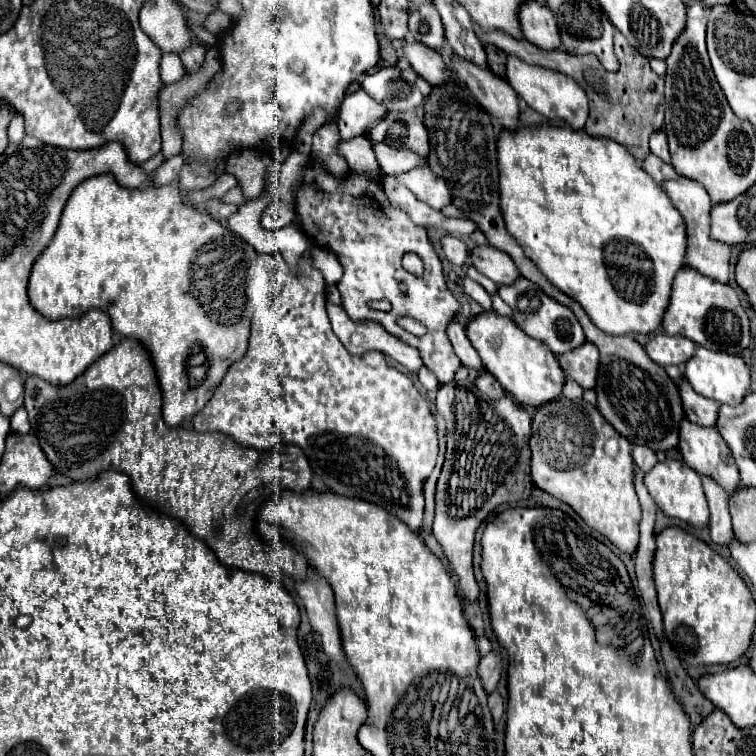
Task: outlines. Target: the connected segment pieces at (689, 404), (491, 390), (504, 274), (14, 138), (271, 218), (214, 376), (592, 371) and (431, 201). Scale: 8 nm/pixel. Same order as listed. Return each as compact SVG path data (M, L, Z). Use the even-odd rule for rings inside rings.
M682 378L676 384L678 384L678 390L680 390L682 408L684 408L686 418L692 420L694 424L700 424L700 426L714 426L720 404L712 398L706 398L702 394L694 392L694 388L688 384L686 378Z
M484 372L480 374L476 380L474 380L476 388L480 388L480 392L484 392L488 398L492 400L498 400L500 396L504 396L504 388L500 386L500 382L490 374L490 372Z
M476 246L470 250L470 262L476 266L480 274L490 278L494 284L512 284L520 272L516 272L516 266L512 264L512 258L494 248L494 246Z
M16 114L8 126L8 136L12 144L18 144L24 138L24 120L20 114Z
M270 204L262 216L262 226L268 230L280 230L292 222L294 210L284 208L282 204Z
M104 174L104 176L92 176L92 180L84 180L84 182L80 182L72 190L72 196L68 198L68 202L64 206L64 212L62 212L62 218L60 218L56 234L52 236L52 240L44 248L44 252L34 260L32 272L30 272L30 282L28 282L28 298L30 298L32 308L38 314L42 314L46 320L52 320L52 322L62 320L62 318L80 318L80 316L84 316L92 308L102 308L102 312L106 312L110 316L112 330L120 338L138 340L144 346L144 350L148 350L148 356L152 356L150 362L156 368L156 378L158 378L160 392L162 392L162 420L166 422L166 426L180 426L186 420L194 418L204 408L204 404L210 400L212 392L216 390L216 386L224 378L224 372L228 370L228 366L234 364L236 360L240 360L240 356L246 354L246 350L248 350L248 338L250 338L250 318L252 319L254 312L260 312L262 308L268 308L268 302L272 300L270 298L270 270L272 268L264 266L264 258L266 256L276 256L276 254L261 254L257 255L258 258L256 258L256 254L256 250L250 244L246 244L240 236L232 234L220 222L212 220L204 210L194 208L194 206L186 206L182 202L182 188L180 188L178 182L162 186L162 188L122 188L108 174ZM194 348L200 348L206 354L206 368L208 368L206 378L196 388L192 388L190 382L188 382L188 360L190 360Z
M584 342L568 354L560 354L558 362L566 376L576 380L582 388L594 388L598 374L598 348L592 342Z
M428 166L412 168L408 172L396 174L394 178L402 186L406 186L420 202L424 202L436 210L448 206L452 200L448 196L448 188L444 188L444 180L440 180L440 176L436 176Z

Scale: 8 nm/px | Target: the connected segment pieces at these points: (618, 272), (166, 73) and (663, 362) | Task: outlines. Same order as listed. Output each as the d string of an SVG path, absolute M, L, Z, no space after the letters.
M540 124L540 126L522 126L516 130L502 130L498 138L498 190L500 190L500 210L504 216L506 230L514 236L514 240L522 246L524 254L540 268L540 272L558 286L564 294L572 296L576 302L582 304L582 308L588 312L592 322L608 332L608 334L648 334L658 330L662 322L662 314L666 310L668 298L670 298L670 286L678 272L678 268L684 266L684 254L686 254L686 228L680 212L672 206L668 194L656 184L642 166L628 154L628 150L614 140L608 138L596 138L590 136L584 130L574 130L570 126L552 126L552 124Z
M164 54L162 56L162 64L160 64L160 70L162 70L162 80L164 84L170 84L170 82L178 82L182 76L184 76L184 64L180 60L178 54Z
M658 330L648 336L644 350L660 366L668 366L668 364L678 366L692 356L692 352L696 350L696 344L692 344L692 340L684 336L668 336L666 332Z

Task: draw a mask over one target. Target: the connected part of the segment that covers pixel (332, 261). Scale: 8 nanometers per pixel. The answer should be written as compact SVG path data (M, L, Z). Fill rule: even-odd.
M324 248L312 250L310 254L312 254L312 258L316 258L316 268L320 268L320 272L324 272L326 284L338 284L344 274L344 270L338 262L338 256L334 256L330 250L324 250Z

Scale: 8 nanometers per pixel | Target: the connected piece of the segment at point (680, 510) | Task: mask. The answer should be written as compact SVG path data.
M666 458L664 462L658 462L650 472L646 472L644 486L648 488L648 492L650 492L652 500L656 502L656 506L666 516L686 520L694 526L706 526L708 524L710 514L708 514L708 502L706 502L704 490L702 490L702 478L688 464L684 464L680 460L672 460L672 458Z

